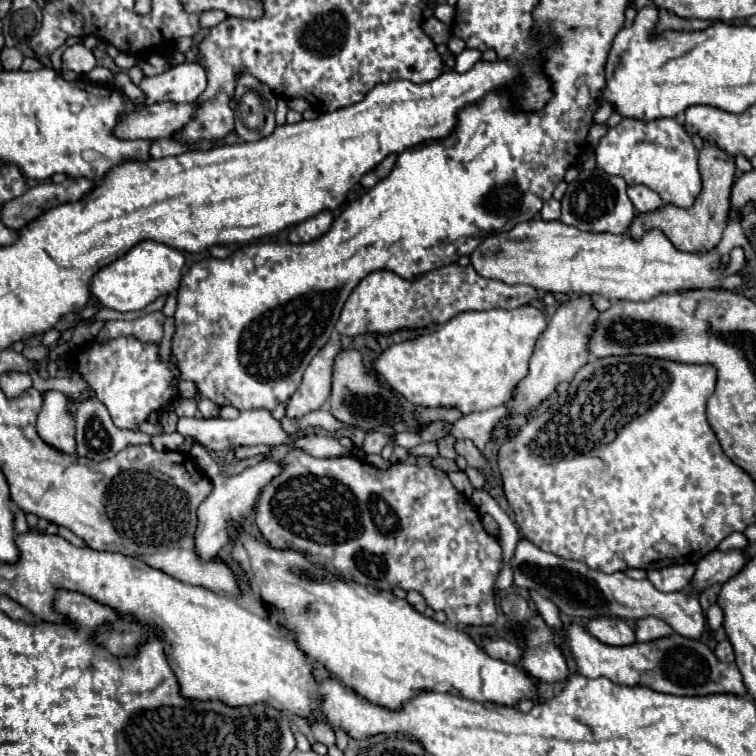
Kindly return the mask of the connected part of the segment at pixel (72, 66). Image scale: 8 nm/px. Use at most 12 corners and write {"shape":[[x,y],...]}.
{"shape":[[77,43],[65,49],[63,69],[89,73],[93,51]]}

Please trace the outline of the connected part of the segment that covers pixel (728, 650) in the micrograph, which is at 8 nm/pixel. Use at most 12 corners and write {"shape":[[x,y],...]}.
{"shape":[[727,639],[717,643],[715,655],[733,661],[733,647]]}

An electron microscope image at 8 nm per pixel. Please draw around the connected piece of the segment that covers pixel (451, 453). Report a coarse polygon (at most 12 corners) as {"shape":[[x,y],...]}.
{"shape":[[453,435],[439,439],[439,453],[455,459],[457,451],[453,449]]}

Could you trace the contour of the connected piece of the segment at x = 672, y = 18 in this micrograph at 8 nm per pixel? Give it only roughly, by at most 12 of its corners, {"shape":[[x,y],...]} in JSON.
{"shape":[[659,9],[657,31],[705,29],[711,21],[687,21]]}

